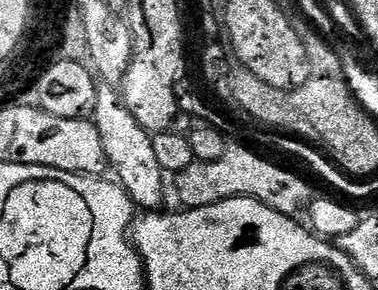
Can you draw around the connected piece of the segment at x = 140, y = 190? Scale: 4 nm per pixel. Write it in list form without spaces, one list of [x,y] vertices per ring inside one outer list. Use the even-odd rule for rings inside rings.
[[[100,84],[96,87],[97,102],[90,120],[98,128],[98,136],[102,136],[102,148],[106,152],[111,173],[115,181],[132,200],[133,207],[144,212],[156,212],[164,202],[164,169],[158,164],[158,156],[154,153],[152,135],[134,120],[134,116],[126,108],[121,91],[117,87]]]

